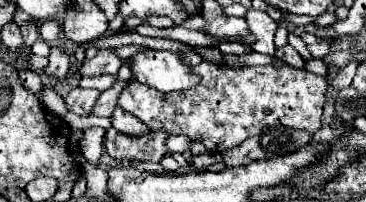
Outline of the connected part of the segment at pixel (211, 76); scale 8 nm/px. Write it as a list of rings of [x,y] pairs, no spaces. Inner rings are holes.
[[[203,61],[201,65],[193,67],[197,75],[201,75],[201,85],[187,91],[175,91],[175,93],[159,93],[157,89],[151,89],[149,85],[143,85],[139,81],[133,81],[123,89],[119,97],[119,105],[139,117],[149,129],[165,131],[167,135],[185,135],[191,141],[201,141],[209,151],[223,151],[235,145],[241,145],[247,137],[259,135],[261,129],[283,125],[299,131],[307,131],[315,135],[321,129],[321,113],[323,113],[323,101],[325,91],[329,87],[327,77],[313,75],[305,69],[295,69],[291,65],[283,65],[281,69],[275,69],[273,65],[263,67],[237,67],[231,69],[227,65],[215,65],[209,61]]]

